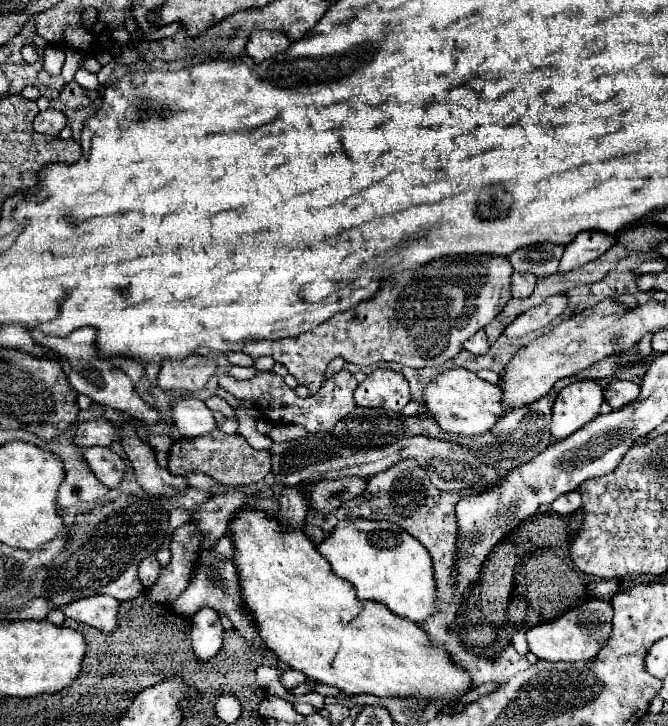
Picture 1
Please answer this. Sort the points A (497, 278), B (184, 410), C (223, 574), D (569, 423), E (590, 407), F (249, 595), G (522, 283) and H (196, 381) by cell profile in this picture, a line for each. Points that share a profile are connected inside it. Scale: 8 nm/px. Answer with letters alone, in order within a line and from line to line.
A
B
C
D E
F
G
H

